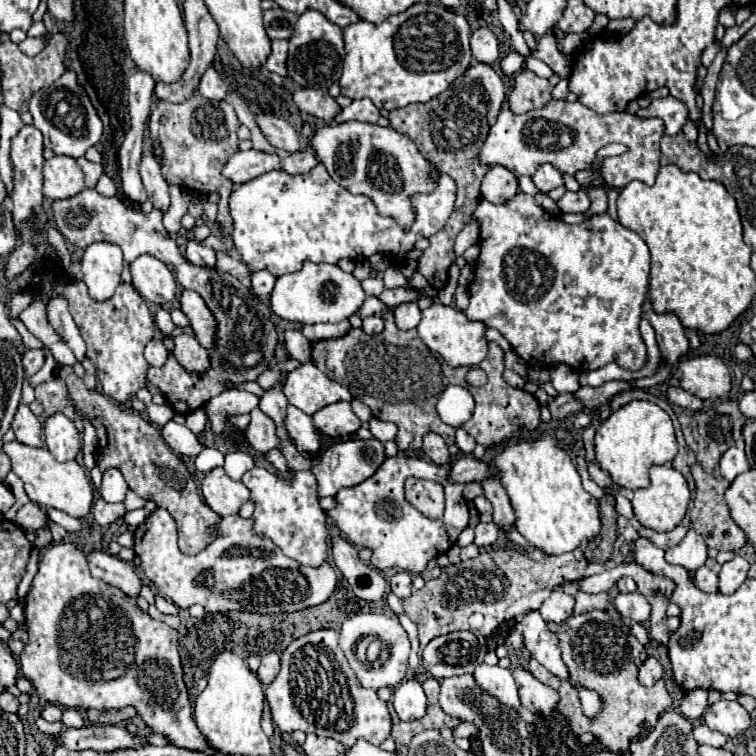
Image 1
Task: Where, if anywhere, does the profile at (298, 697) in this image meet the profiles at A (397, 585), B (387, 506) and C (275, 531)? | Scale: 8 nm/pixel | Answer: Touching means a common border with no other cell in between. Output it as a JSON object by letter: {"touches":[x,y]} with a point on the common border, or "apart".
{"A":"apart","B":"apart","C":"apart"}

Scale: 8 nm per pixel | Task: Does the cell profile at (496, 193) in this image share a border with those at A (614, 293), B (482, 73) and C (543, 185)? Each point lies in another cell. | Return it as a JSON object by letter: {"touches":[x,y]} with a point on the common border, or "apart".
{"A":{"touches":[498,203]},"B":{"touches":[480,183]},"C":"apart"}

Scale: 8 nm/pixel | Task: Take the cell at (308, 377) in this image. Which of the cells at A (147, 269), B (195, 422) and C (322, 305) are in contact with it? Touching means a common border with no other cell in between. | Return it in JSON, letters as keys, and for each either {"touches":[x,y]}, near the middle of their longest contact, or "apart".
{"A":"apart","B":"apart","C":"apart"}

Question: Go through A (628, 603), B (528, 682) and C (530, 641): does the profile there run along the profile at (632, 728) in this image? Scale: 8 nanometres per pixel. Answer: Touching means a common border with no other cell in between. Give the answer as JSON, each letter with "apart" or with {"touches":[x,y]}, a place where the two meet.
{"A":{"touches":[618,612]},"B":{"touches":[546,685]},"C":{"touches":[561,656]}}

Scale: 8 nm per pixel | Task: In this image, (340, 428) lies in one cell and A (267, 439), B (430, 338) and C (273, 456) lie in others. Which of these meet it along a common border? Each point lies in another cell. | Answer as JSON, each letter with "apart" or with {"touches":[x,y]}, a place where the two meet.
{"A":"apart","B":"apart","C":"apart"}

